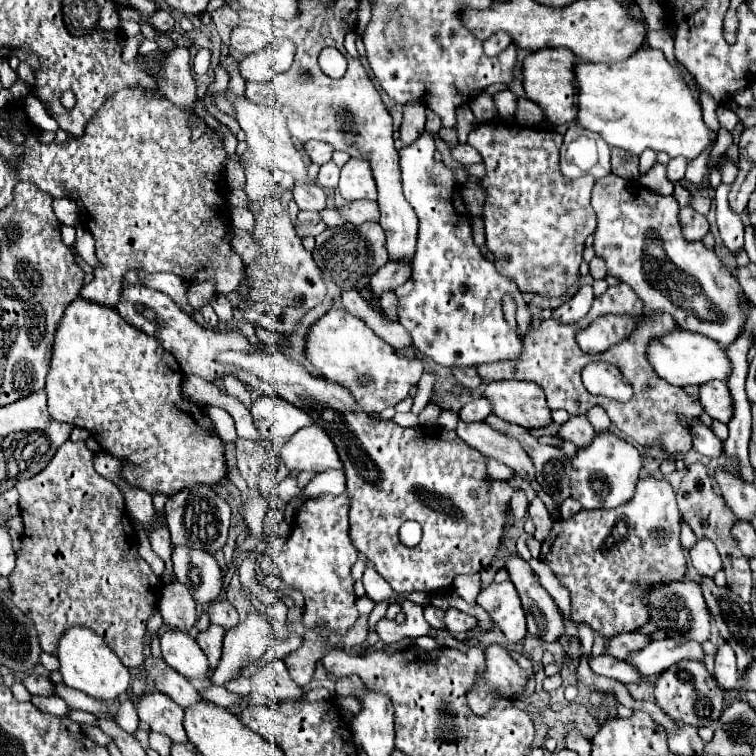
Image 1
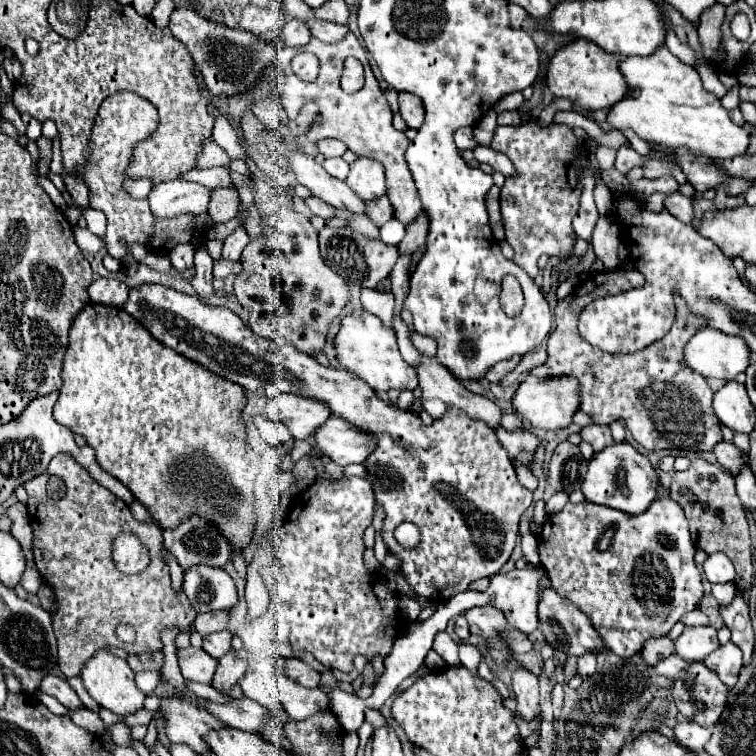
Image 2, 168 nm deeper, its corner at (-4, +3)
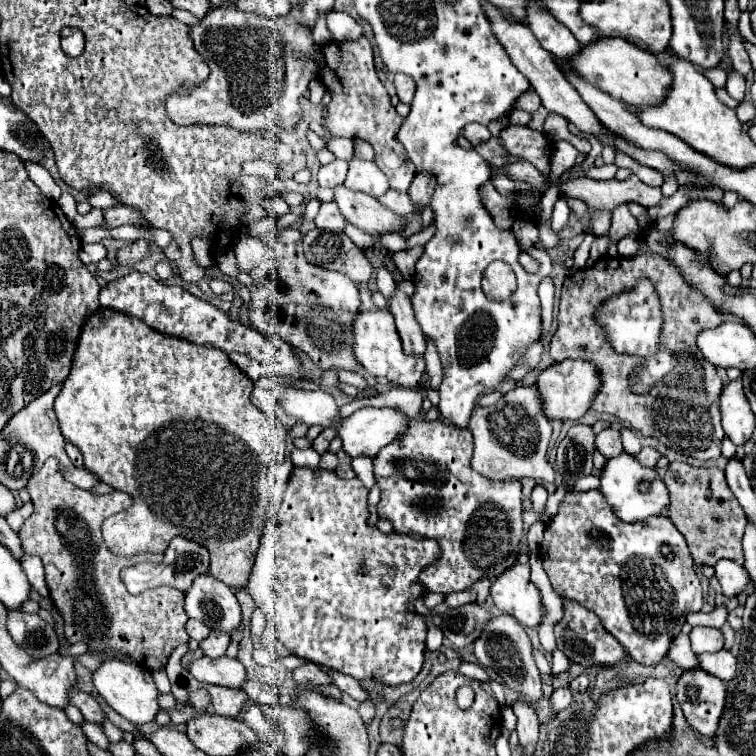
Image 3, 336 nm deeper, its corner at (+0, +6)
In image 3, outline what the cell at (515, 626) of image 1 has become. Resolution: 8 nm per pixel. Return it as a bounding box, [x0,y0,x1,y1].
[491,564,541,628]

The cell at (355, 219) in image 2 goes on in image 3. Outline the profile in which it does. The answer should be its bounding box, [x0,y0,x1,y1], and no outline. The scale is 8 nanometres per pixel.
[379,234,407,252]

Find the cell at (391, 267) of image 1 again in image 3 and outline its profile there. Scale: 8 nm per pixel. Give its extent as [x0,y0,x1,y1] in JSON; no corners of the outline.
[409,172,433,208]

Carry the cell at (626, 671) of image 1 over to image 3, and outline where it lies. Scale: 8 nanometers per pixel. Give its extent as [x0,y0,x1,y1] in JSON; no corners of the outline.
[701,650,737,682]

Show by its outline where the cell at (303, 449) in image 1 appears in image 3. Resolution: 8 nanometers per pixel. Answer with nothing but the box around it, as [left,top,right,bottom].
[339,408,411,458]

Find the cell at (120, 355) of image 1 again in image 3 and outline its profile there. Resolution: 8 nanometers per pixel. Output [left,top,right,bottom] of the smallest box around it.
[55,308,277,590]

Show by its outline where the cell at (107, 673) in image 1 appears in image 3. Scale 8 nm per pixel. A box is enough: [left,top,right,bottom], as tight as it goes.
[93,660,159,724]

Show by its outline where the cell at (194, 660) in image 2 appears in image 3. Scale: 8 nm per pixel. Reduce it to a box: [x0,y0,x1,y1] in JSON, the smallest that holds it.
[189,658,247,690]

